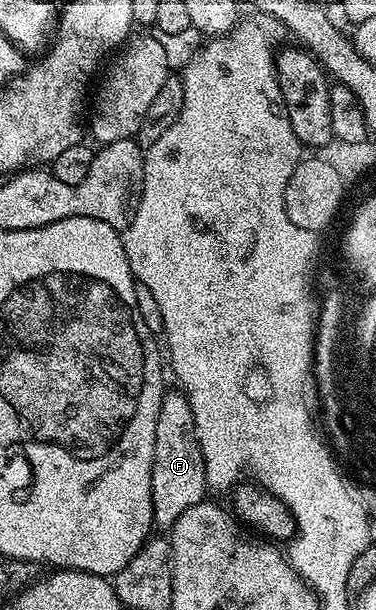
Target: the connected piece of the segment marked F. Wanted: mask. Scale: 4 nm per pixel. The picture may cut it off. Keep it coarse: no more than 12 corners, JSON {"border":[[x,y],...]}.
{"border":[[165,391],[154,431],[152,522],[171,530],[209,491],[194,416]]}

